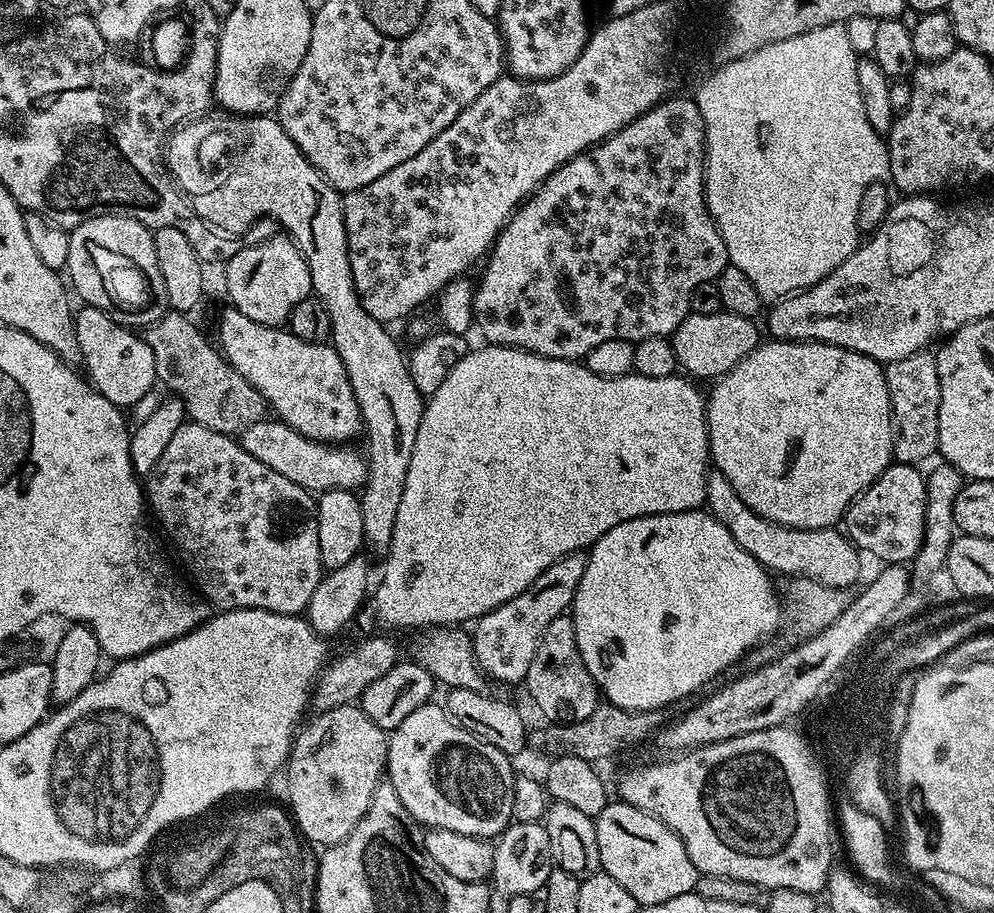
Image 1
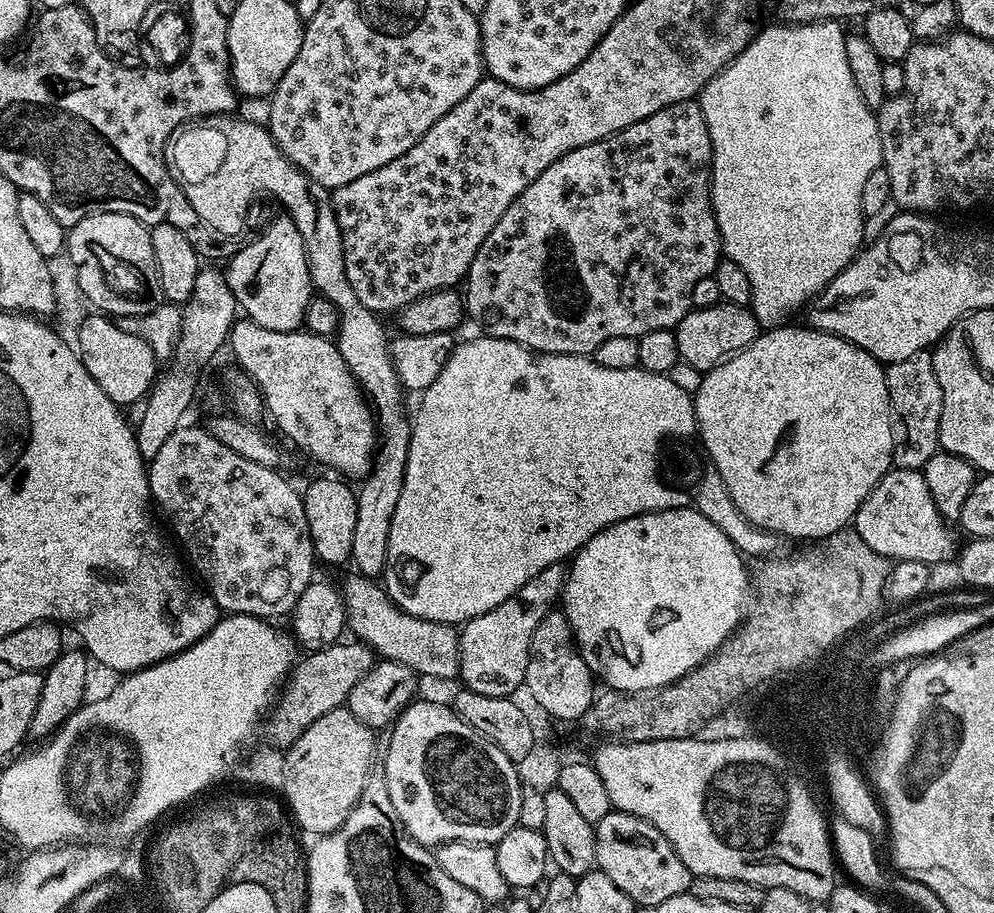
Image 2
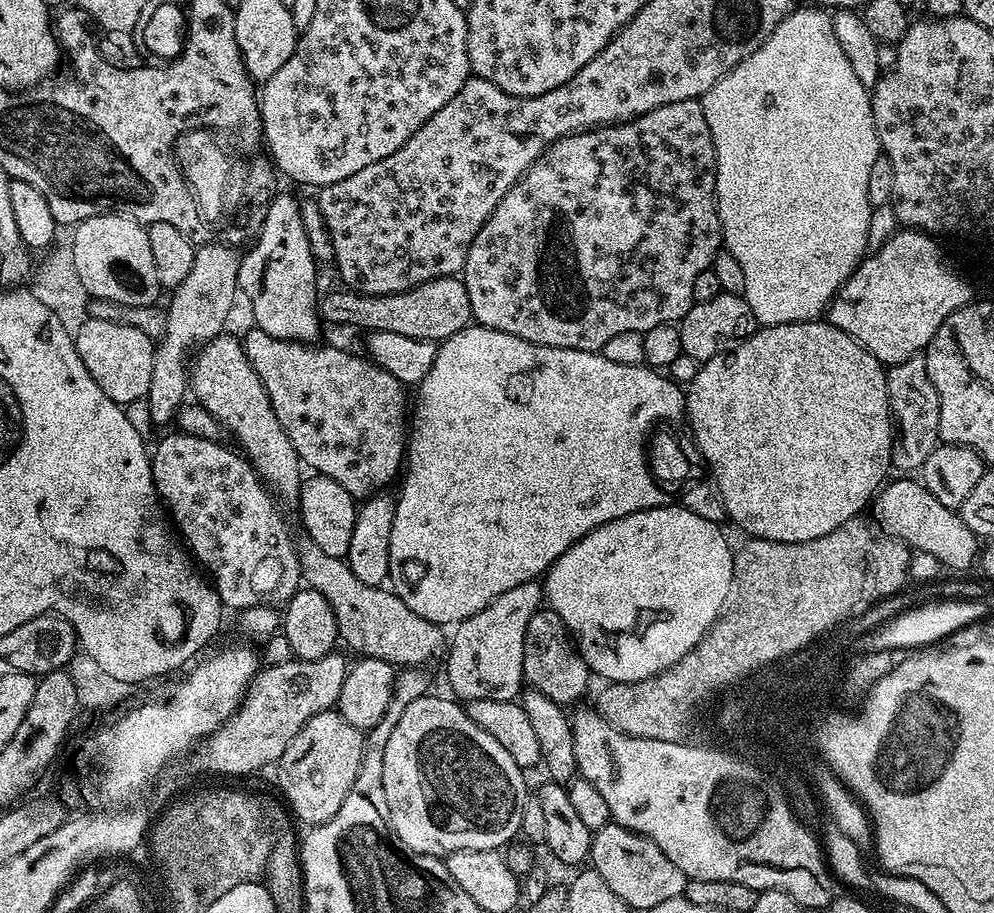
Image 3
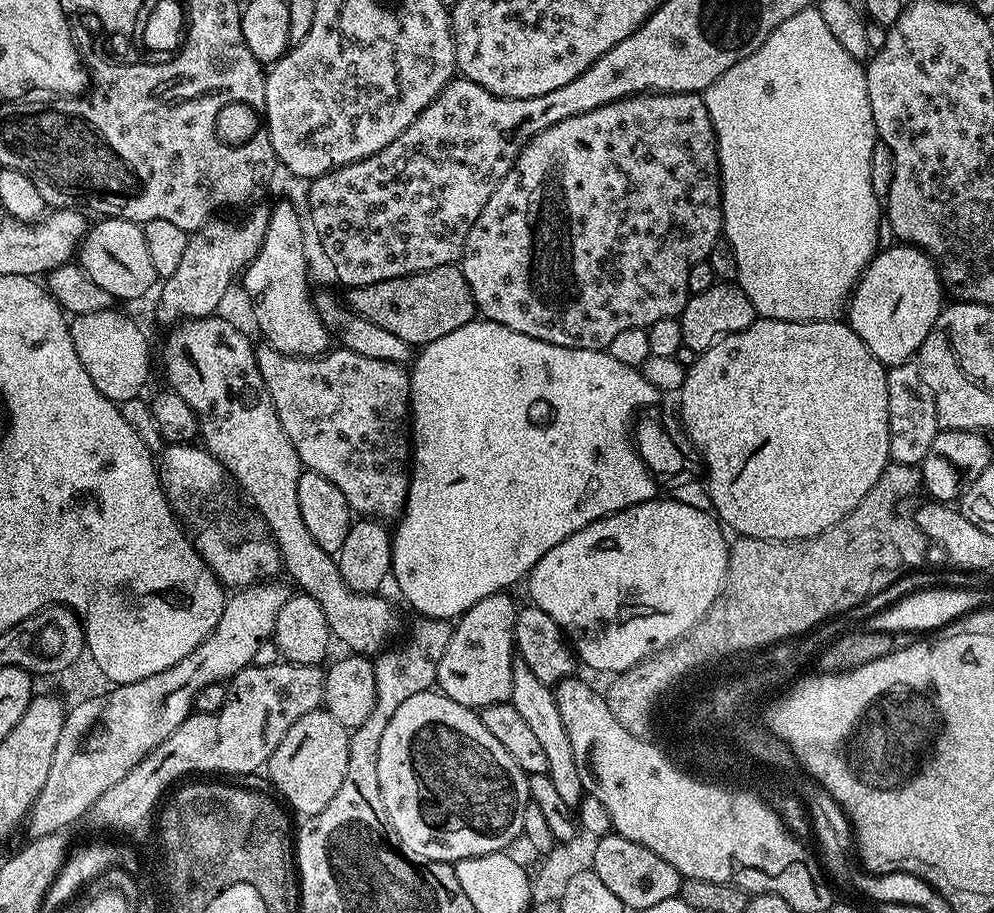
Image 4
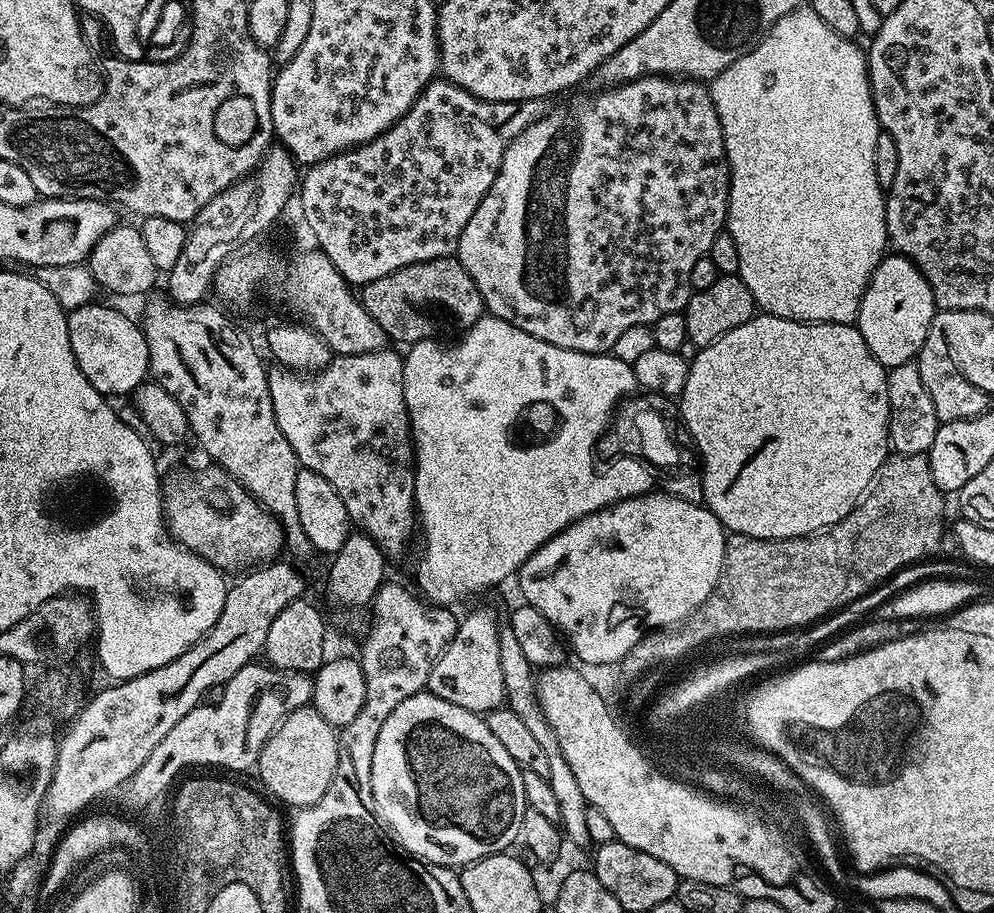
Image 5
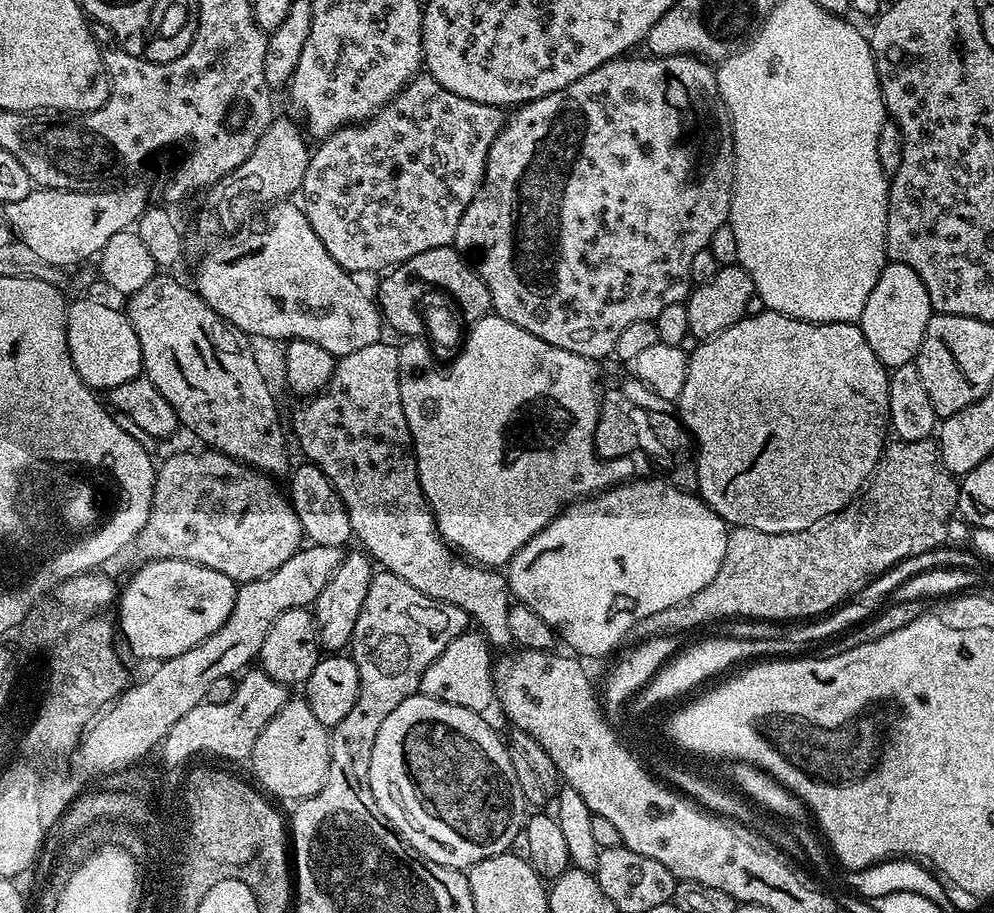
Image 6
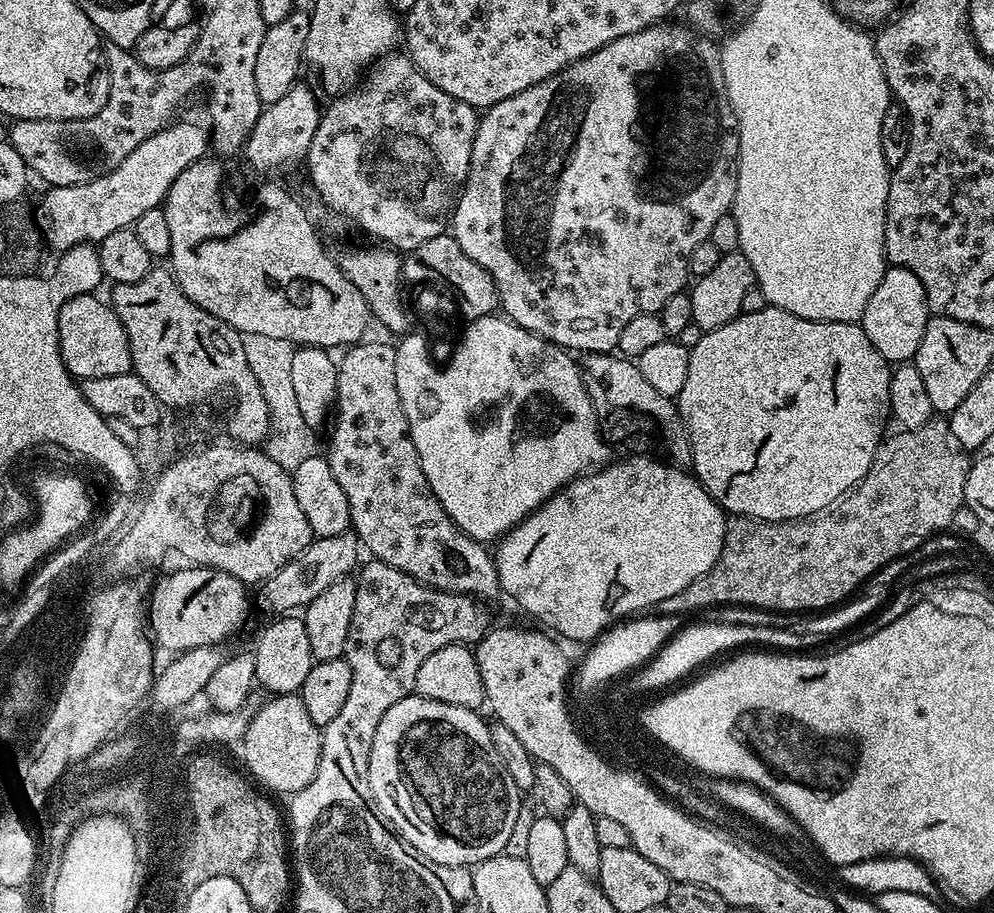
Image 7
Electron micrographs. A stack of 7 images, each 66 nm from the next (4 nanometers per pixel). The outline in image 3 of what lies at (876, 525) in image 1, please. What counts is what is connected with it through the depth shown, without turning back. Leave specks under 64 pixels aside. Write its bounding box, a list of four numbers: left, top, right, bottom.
[875,479,978,573]

